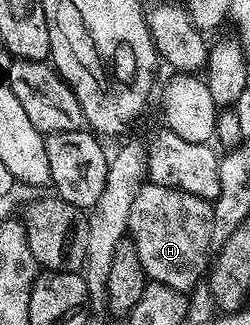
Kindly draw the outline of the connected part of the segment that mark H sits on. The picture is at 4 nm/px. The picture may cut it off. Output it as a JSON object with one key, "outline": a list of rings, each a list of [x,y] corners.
{"outline":[[[144,183],[133,199],[133,207],[129,207],[127,232],[132,243],[137,247],[137,256],[141,258],[141,267],[151,281],[160,281],[162,285],[168,285],[177,291],[187,293],[204,280],[209,269],[209,262],[213,257],[210,245],[213,213],[212,202],[189,195],[180,189]]]}

